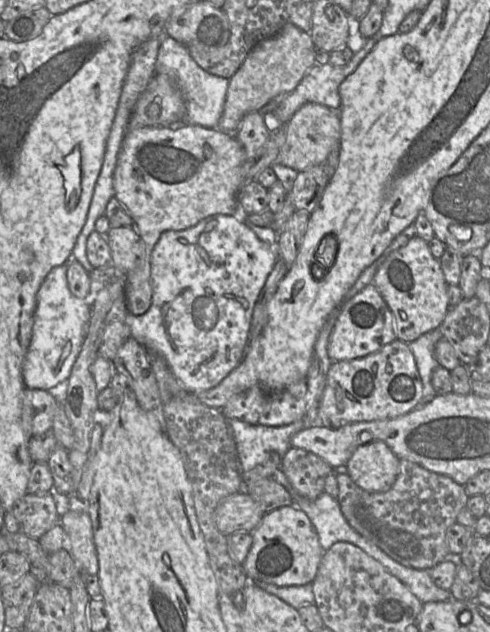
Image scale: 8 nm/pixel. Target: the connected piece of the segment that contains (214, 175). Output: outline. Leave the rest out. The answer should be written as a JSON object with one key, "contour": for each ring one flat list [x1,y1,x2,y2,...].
{"contour":[[181,124,126,132,114,172,114,197,128,211,144,242,143,260,125,276,129,313,141,316,151,306,151,255,162,233,191,228,209,216,241,213,238,193,243,187,241,168,246,160,234,134,217,128]]}

